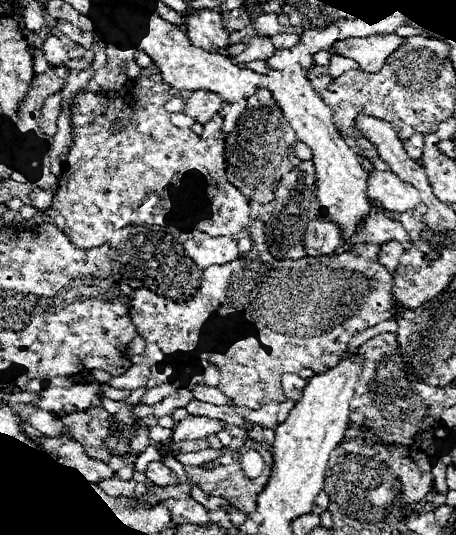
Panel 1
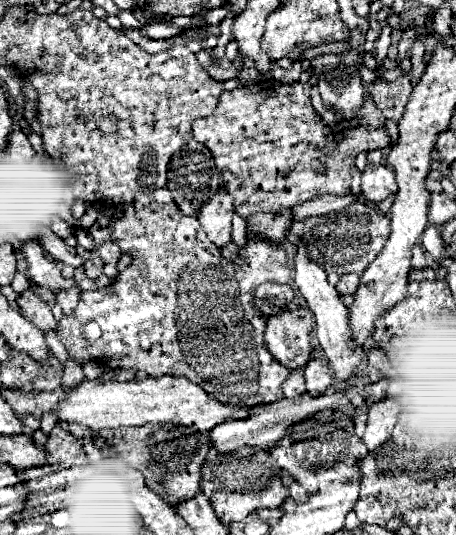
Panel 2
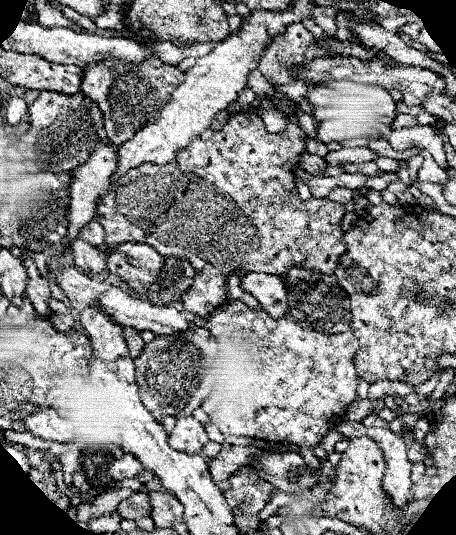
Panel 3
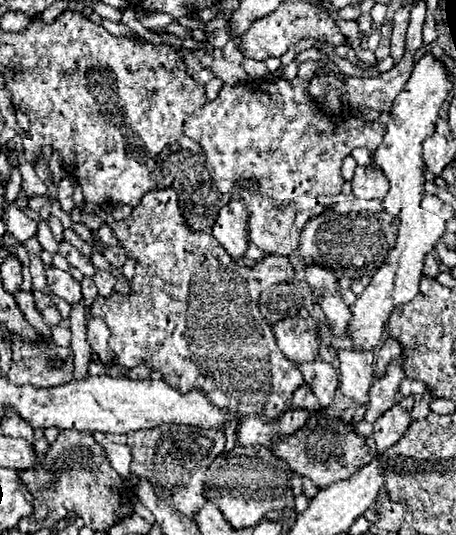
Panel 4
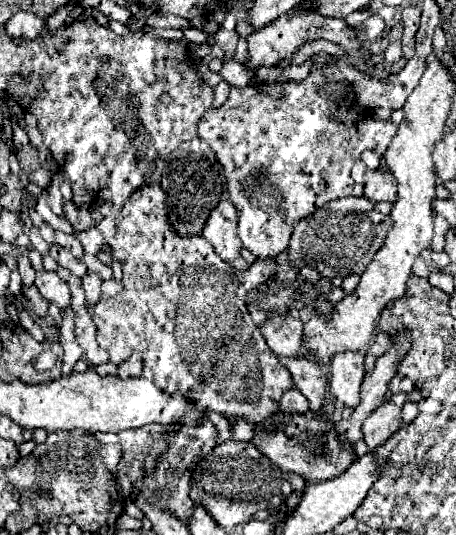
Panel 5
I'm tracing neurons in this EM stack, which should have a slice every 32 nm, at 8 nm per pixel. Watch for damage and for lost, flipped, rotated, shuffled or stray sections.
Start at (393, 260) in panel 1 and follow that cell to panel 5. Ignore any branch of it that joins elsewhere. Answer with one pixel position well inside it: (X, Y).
(293, 402)

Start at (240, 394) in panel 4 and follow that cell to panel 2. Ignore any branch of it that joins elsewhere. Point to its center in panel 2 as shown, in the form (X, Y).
(181, 310)

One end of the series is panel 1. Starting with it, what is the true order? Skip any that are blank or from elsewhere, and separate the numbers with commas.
1, 5, 4, 3, 2

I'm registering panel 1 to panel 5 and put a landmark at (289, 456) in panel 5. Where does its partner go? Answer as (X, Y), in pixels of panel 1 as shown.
(437, 277)

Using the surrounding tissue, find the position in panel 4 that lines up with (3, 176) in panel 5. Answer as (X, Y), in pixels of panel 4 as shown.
(14, 178)

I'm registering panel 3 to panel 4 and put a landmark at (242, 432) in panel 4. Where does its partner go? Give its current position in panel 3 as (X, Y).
(106, 160)

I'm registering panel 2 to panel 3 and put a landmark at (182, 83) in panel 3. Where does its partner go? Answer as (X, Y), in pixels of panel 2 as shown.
(123, 426)

